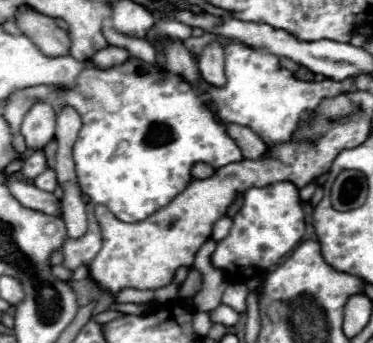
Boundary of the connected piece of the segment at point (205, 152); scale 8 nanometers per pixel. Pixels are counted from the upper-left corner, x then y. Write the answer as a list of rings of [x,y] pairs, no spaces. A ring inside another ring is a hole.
[[[230,40],[230,44],[226,46],[226,84],[222,88],[216,88],[202,78],[198,78],[198,84],[190,84],[182,76],[160,70],[156,64],[148,64],[140,58],[128,58],[126,62],[106,70],[94,66],[90,58],[86,58],[84,62],[88,66],[78,74],[74,88],[62,94],[54,94],[50,102],[56,112],[60,112],[64,106],[72,106],[82,118],[82,128],[74,144],[74,164],[80,188],[88,196],[88,230],[82,238],[68,238],[64,244],[64,266],[68,266],[70,270],[76,270],[82,264],[90,264],[102,246],[100,226],[94,218],[94,208],[98,204],[106,206],[122,222],[142,222],[150,214],[166,206],[170,200],[174,200],[190,184],[190,170],[194,164],[204,162],[212,168],[222,168],[226,164],[242,160],[238,144],[226,132],[228,124],[248,126],[268,146],[290,142],[298,126],[310,126],[314,110],[322,98],[334,98],[338,94],[352,92],[354,88],[352,78],[346,78],[346,82],[298,80],[294,72],[280,66],[278,56],[240,44],[236,40]]]

